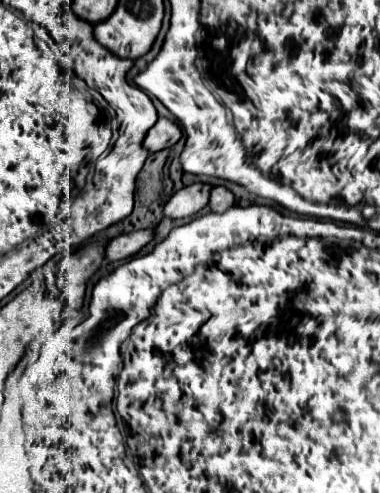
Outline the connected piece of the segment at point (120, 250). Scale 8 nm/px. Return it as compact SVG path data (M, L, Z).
M132 231L128 235L120 235L106 243L104 247L104 261L122 261L138 253L150 239L154 231Z

